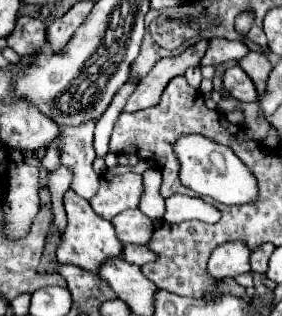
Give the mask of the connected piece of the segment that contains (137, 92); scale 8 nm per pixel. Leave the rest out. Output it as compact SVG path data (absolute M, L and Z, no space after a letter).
M201 40L193 46L189 46L179 56L159 60L159 64L155 64L151 68L151 72L143 78L143 82L139 86L135 86L133 94L127 98L127 104L125 104L123 112L137 112L137 110L155 106L171 78L175 78L179 74L185 74L185 70L189 66L199 66L199 60L205 54L207 44L209 44L207 40Z

